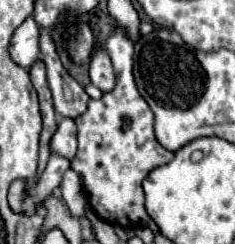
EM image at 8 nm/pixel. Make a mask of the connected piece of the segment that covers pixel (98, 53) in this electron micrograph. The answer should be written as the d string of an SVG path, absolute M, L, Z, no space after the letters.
M101 45L95 49L95 55L91 57L89 77L91 77L91 83L95 87L99 87L103 93L111 91L115 87L115 71L113 71L113 65L111 65L111 59L109 59L105 47L101 47Z

